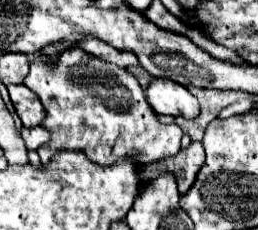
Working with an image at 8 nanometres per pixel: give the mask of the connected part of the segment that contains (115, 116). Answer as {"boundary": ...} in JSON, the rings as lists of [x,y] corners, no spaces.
{"boundary":[[[70,48],[58,56],[28,56],[30,72],[24,84],[40,98],[46,114],[40,126],[50,132],[48,144],[36,152],[46,164],[58,150],[82,150],[98,164],[112,164],[124,156],[138,156],[142,164],[158,162],[180,150],[182,130],[176,124],[162,124],[146,102],[136,76],[126,68],[108,64],[82,48]]]}

